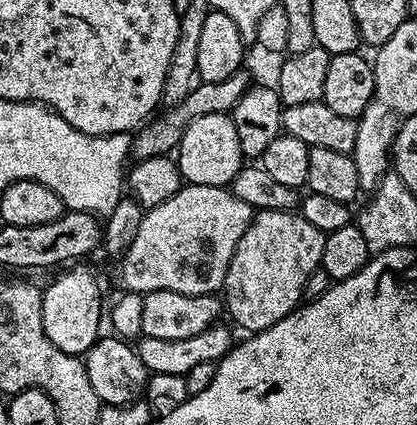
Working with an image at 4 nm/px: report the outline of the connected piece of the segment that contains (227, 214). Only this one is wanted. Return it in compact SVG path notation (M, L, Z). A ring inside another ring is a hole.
M208 184L182 185L168 200L149 207L143 213L136 240L132 240L132 246L117 263L121 289L143 296L152 292L217 295L226 285L228 264L232 264L236 244L240 244L240 236L244 236L250 227L255 213L251 206L244 204L244 200L234 195L233 189Z

